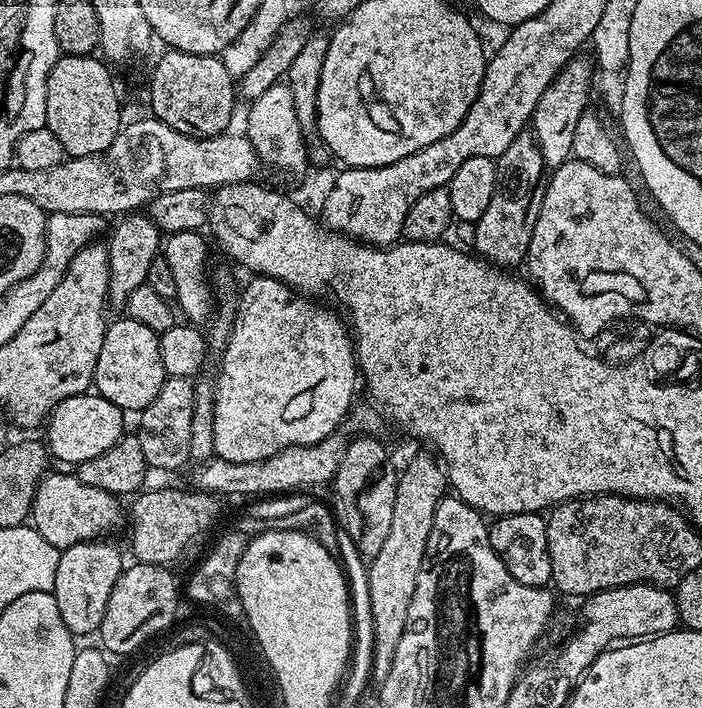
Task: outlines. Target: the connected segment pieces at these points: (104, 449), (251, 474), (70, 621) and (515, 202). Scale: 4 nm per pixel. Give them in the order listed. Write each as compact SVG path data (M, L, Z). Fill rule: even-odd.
M98 394L66 398L58 402L58 406L46 421L48 451L55 459L57 456L64 466L75 466L87 460L107 457L111 453L108 451L119 442L120 435L124 432L124 420L124 411L114 406L114 402L106 402L106 398Z
M340 434L328 436L322 442L311 444L303 448L294 446L284 448L264 460L254 462L230 462L213 458L203 461L196 472L195 487L202 492L211 492L217 497L250 496L275 497L277 494L291 494L303 489L303 484L327 485L336 475L338 466L342 462L344 452L348 449L348 440ZM261 492L261 493L259 493Z
M104 538L84 540L81 544L63 549L58 558L58 574L51 593L58 602L62 622L66 622L73 637L99 633L102 614L106 614L106 602L110 602L110 590L114 590L114 582L118 582L126 567L119 550L108 542Z
M528 130L516 136L504 153L495 157L495 161L494 198L490 198L490 206L486 206L482 218L478 218L471 229L472 244L480 259L501 270L512 270L515 264L525 263L530 250L530 237L534 235L534 222L538 222L538 210L544 197L546 165L536 137Z

